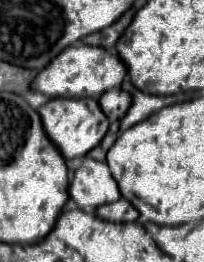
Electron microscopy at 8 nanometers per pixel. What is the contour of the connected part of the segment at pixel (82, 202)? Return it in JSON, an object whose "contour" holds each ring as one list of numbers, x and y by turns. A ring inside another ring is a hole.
{"contour":[[84,157,70,183,70,197,78,207,100,207,120,199,118,185,106,163]]}

